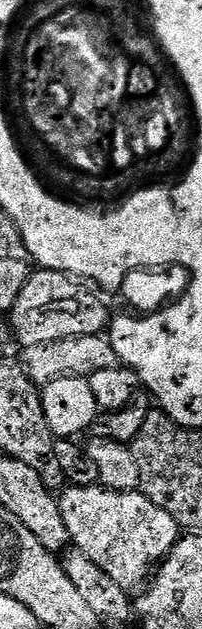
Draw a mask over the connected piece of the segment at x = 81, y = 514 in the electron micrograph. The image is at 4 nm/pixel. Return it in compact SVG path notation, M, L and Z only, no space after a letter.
M100 484L69 486L59 494L59 505L72 545L123 588L140 587L155 567L168 558L179 537L171 512L159 508L140 492L110 490Z

